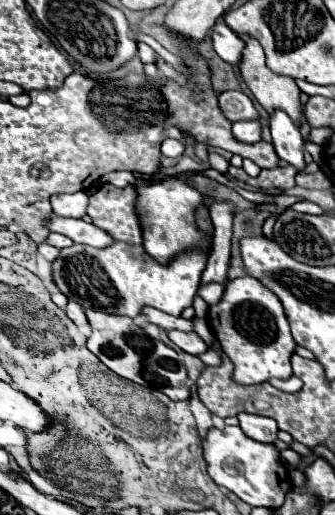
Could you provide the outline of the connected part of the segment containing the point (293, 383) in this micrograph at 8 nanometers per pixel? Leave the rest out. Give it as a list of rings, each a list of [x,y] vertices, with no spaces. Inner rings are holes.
[[[291,376],[291,378],[287,378],[287,380],[277,380],[277,378],[271,378],[269,382],[271,382],[275,388],[283,390],[283,392],[297,392],[297,390],[301,388],[301,380],[299,380],[297,376]]]

